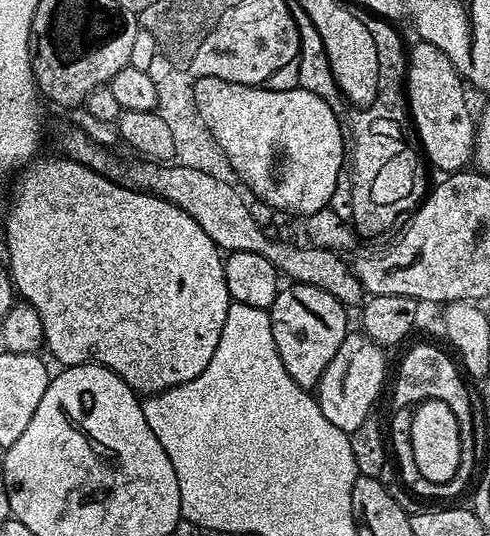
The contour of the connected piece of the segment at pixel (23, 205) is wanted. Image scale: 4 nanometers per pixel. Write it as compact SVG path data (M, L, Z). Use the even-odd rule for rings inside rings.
M59 158L60 160L43 160L37 159L19 177L20 181L11 189L12 201L8 204L8 225L5 226L4 232L8 235L8 261L6 267L11 275L12 282L17 293L20 292L25 301L31 304L32 309L38 314L38 318L44 327L44 344L46 348L52 351L52 356L57 360L57 365L71 366L74 364L101 364L102 367L110 369L114 374L118 374L118 378L122 378L132 387L137 394L155 394L165 392L167 388L173 388L179 384L190 382L194 378L198 378L198 374L202 374L202 370L206 370L206 362L210 362L210 358L214 358L214 350L218 350L218 338L222 338L222 326L226 322L226 314L230 297L228 295L228 287L226 286L226 274L224 273L225 257L222 255L221 249L216 247L216 243L209 238L206 230L202 230L202 226L198 226L198 222L194 222L194 218L190 218L190 214L186 214L182 210L178 210L178 206L174 206L170 202L166 202L162 198L152 196L148 192L135 192L133 188L124 188L120 184L116 184L113 180L108 180L102 174L98 174L94 170L90 170L86 166L82 166L78 162L67 158Z

